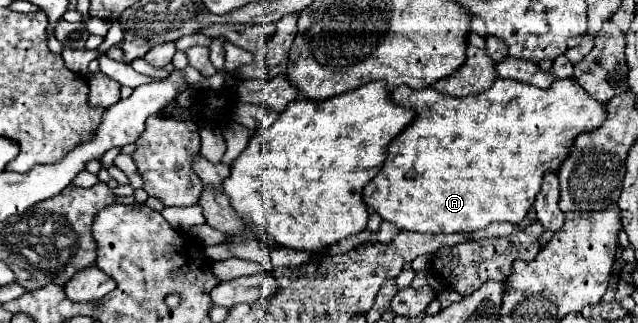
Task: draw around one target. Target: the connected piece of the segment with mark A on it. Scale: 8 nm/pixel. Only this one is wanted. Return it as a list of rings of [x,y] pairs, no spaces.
[[[497,78],[495,84],[481,92],[481,94],[473,94],[473,96],[465,96],[465,98],[453,98],[449,94],[441,94],[433,88],[423,88],[423,90],[411,90],[411,88],[397,88],[393,94],[393,100],[409,110],[415,110],[415,122],[405,128],[391,144],[389,144],[389,152],[387,152],[387,160],[381,168],[381,172],[363,188],[363,200],[367,206],[375,208],[379,212],[379,216],[383,220],[393,222],[399,230],[411,230],[411,232],[429,232],[429,234],[437,234],[437,232],[473,232],[479,228],[485,228],[493,222],[511,222],[511,224],[519,224],[527,212],[531,210],[535,196],[541,190],[541,182],[543,182],[543,174],[545,172],[557,172],[561,168],[561,164],[565,162],[565,158],[571,154],[573,150],[573,142],[579,134],[583,132],[591,132],[595,128],[599,128],[607,116],[607,108],[605,104],[593,100],[591,96],[587,96],[587,92],[573,80],[573,78],[565,78],[565,80],[555,80],[551,88],[541,90],[537,86],[529,86],[525,82],[519,80],[511,80],[511,78]]]

